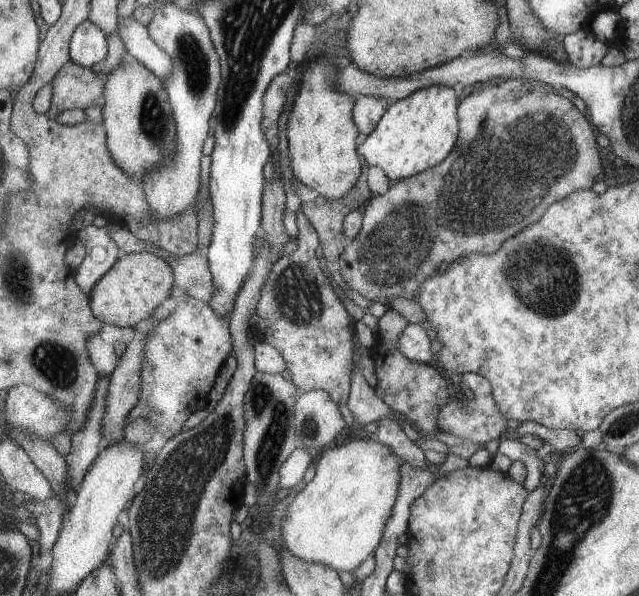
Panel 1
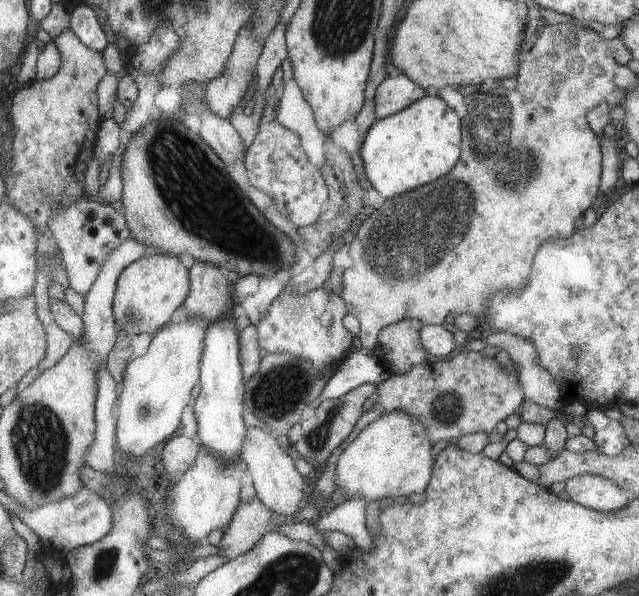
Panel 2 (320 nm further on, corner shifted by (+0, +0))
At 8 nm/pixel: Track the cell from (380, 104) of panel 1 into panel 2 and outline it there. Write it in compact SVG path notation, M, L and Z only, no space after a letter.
M403 73L393 78L386 77L374 91L375 121L404 110L423 96L426 96L423 88Z

